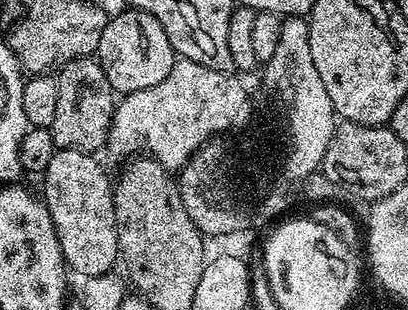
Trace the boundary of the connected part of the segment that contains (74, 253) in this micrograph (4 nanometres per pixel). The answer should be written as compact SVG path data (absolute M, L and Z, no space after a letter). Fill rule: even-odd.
M57 148L42 174L42 200L57 231L62 256L84 279L111 272L120 257L112 181L97 159L91 152Z

